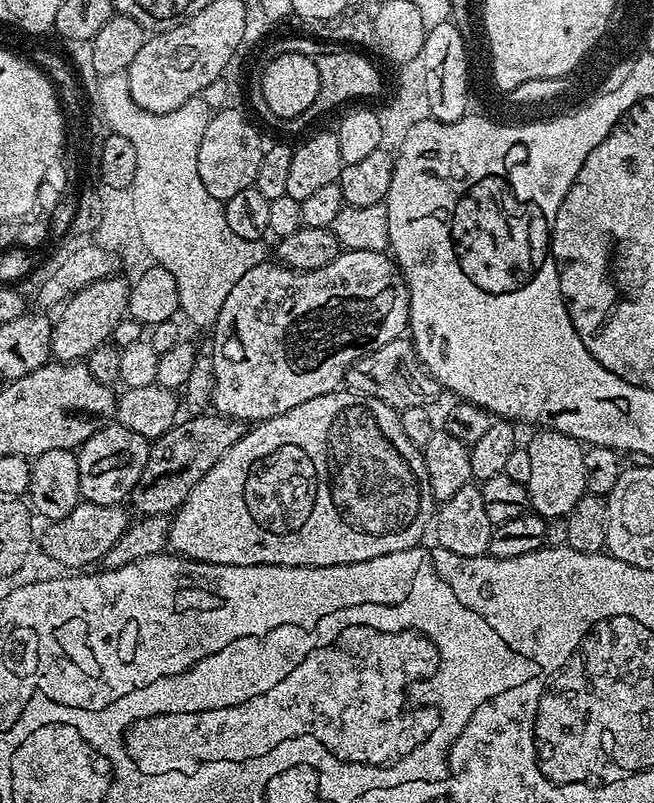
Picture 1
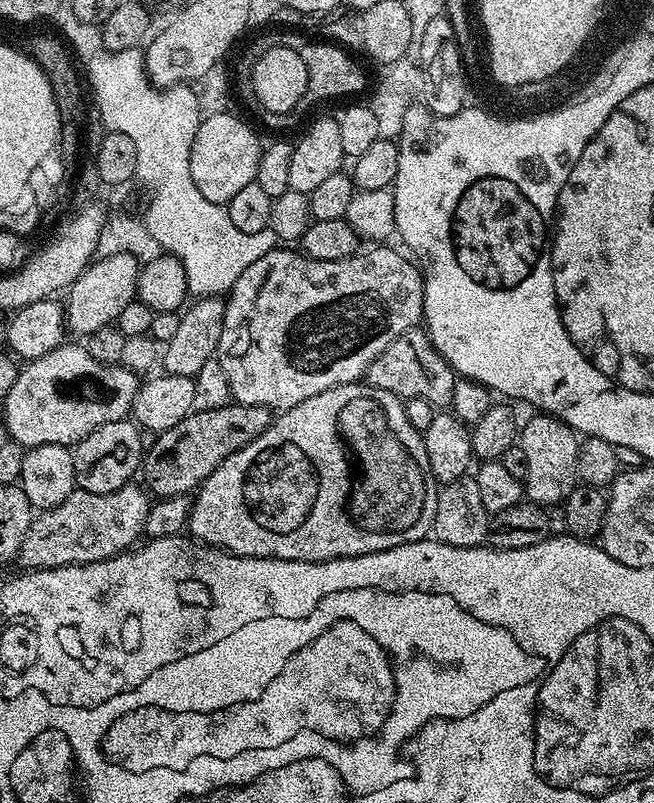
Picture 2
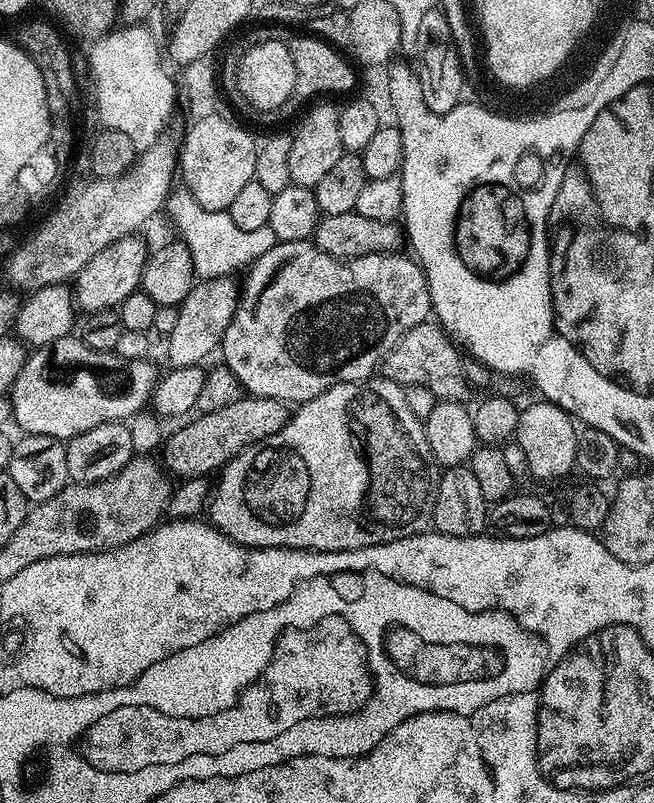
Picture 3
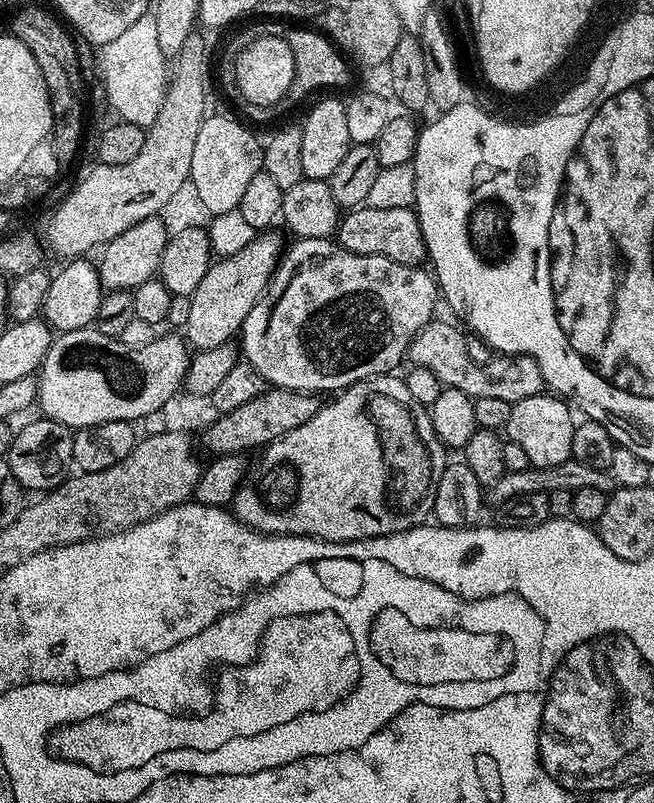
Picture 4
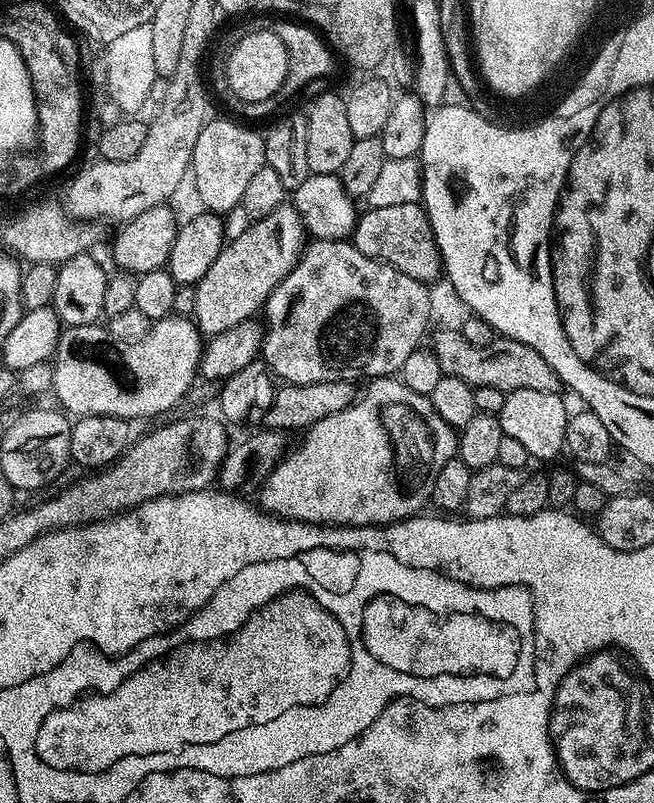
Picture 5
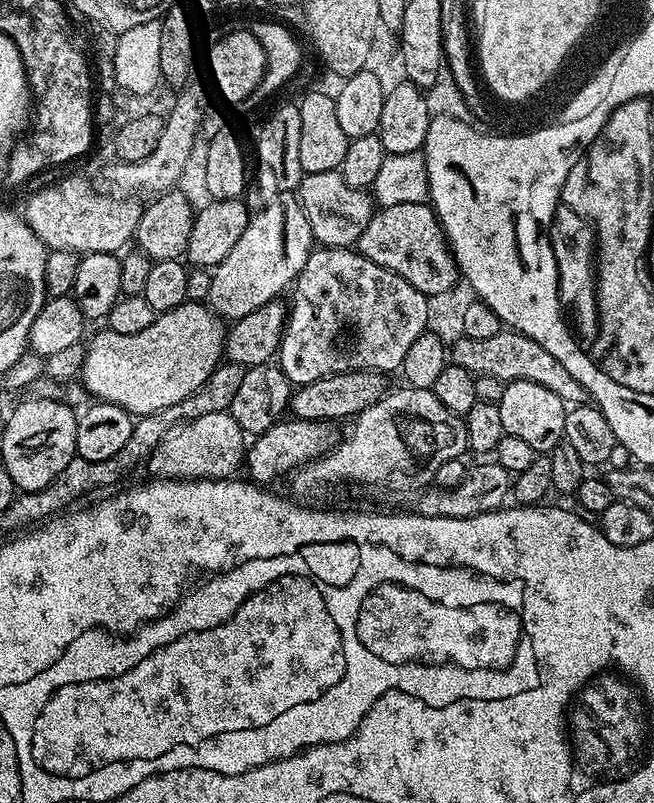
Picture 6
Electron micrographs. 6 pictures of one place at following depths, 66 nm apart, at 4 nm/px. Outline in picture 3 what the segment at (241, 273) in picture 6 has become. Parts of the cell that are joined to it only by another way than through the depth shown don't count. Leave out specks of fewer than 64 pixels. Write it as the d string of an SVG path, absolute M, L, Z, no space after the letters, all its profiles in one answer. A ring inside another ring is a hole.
M219 276L213 280L200 280L193 284L190 294L186 294L186 298L178 306L178 323L174 330L167 333L168 340L168 360L172 368L185 368L186 366L194 366L195 364L203 365L204 359L211 354L212 351L221 347L226 330L230 326L230 322L234 318L236 308L240 305L240 288L237 281L232 276Z

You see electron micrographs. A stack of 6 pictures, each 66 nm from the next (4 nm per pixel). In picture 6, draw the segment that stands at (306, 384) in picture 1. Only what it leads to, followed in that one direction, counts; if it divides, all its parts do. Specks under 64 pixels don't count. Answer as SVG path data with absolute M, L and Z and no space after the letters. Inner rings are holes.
M317 247L311 254L310 258L306 258L306 266L298 275L296 275L294 283L291 285L292 304L290 300L290 311L286 316L286 327L280 342L280 351L278 353L278 368L283 372L285 378L292 386L309 384L315 380L321 380L327 376L333 376L339 372L383 372L392 374L392 371L403 369L404 359L406 358L406 350L410 350L410 346L414 343L414 338L418 338L427 329L427 300L428 297L423 296L418 290L414 290L414 286L410 286L410 282L406 282L406 278L402 278L398 274L394 274L390 270L386 270L382 266L378 266L378 262L370 262L370 258L366 258L359 250L352 248L325 248Z

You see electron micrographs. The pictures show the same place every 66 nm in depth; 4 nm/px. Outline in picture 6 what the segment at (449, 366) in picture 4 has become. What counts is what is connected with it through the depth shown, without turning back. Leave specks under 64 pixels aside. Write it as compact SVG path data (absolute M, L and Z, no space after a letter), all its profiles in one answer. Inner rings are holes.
M501 330L490 338L470 338L463 335L460 340L450 345L451 363L462 366L473 376L490 374L505 382L510 380L525 380L526 382L538 382L538 386L546 386L546 390L554 390L558 398L564 400L565 405L575 406L583 404L589 399L588 391L534 338L523 336L515 330Z

